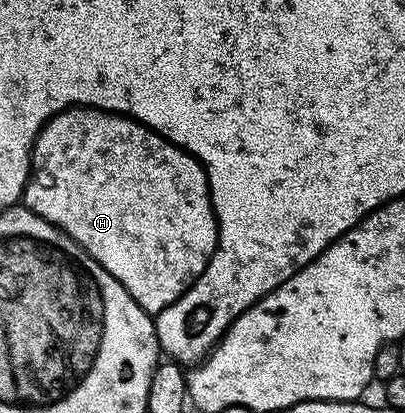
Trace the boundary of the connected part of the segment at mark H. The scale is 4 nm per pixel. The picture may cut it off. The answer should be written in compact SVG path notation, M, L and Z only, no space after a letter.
M71 106L69 110L62 110L47 120L34 142L34 152L30 155L30 178L20 202L27 210L36 212L36 216L59 226L69 238L76 240L76 244L80 244L80 248L84 248L84 252L88 252L88 256L92 256L96 264L105 268L129 292L132 300L136 300L136 304L140 304L140 308L151 316L156 316L161 310L171 306L202 275L218 246L218 222L214 218L208 176L201 162L187 150L182 150L168 139L161 138L154 130L149 130L142 122L127 118L125 114L96 110L93 106Z

